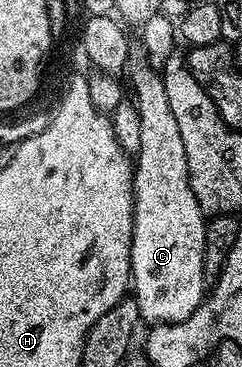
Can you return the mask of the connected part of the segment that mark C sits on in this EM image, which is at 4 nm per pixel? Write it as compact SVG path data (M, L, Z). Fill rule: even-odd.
M132 52L127 64L127 74L133 87L133 100L139 113L140 124L140 147L135 154L133 166L133 242L131 243L131 255L129 256L129 271L131 274L131 293L137 299L137 306L141 312L141 321L153 325L166 325L167 323L179 323L188 317L201 306L207 296L207 282L205 280L205 222L206 214L202 213L199 207L199 199L195 199L195 191L191 191L191 179L187 171L187 151L183 146L183 139L180 138L179 127L175 115L172 114L171 103L168 102L166 88L161 79L160 72L153 68L144 54Z

